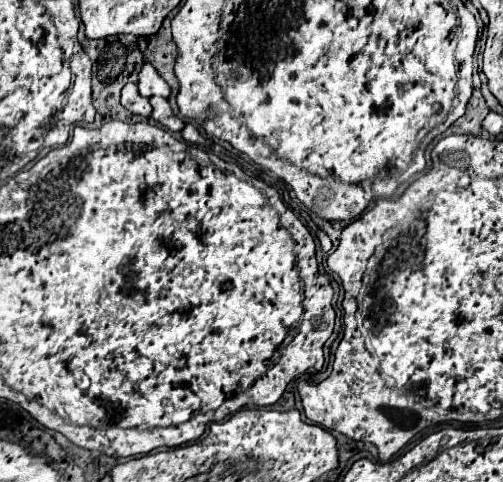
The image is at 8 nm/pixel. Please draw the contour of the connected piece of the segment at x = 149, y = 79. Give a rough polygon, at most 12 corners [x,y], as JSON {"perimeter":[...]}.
{"perimeter":[[149,63],[139,71],[143,97],[169,97],[169,85]]}

